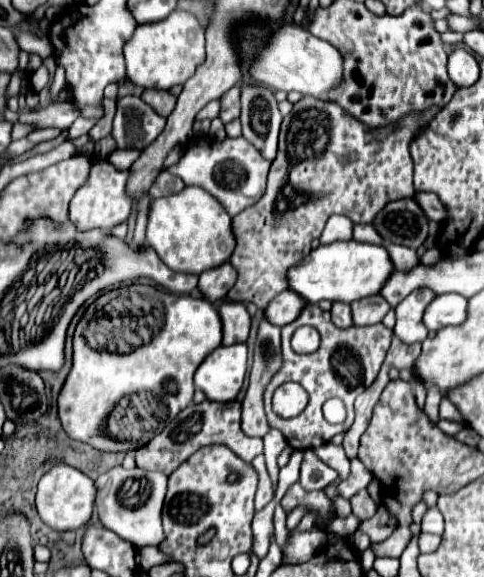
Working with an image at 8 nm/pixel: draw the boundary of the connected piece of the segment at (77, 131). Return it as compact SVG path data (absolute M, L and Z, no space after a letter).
M78 117L78 119L74 121L74 125L68 129L66 141L68 141L68 143L72 143L74 139L78 139L78 137L86 135L86 133L94 127L94 123L96 123L96 119L84 119L84 117Z

